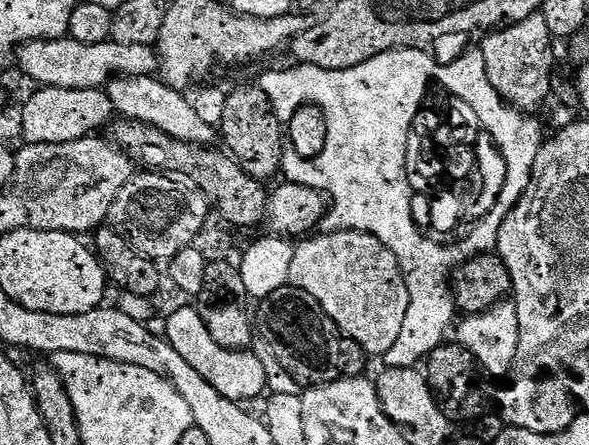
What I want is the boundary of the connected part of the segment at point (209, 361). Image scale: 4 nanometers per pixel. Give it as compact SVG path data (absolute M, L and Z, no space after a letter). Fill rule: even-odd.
M191 306L175 312L167 317L165 324L164 336L166 340L225 399L239 404L248 404L250 400L263 394L268 384L268 372L265 364L252 353L252 350L222 348L220 344L216 343L216 340L212 339L212 334L208 332L207 325L204 324L203 318L199 316L195 307Z

